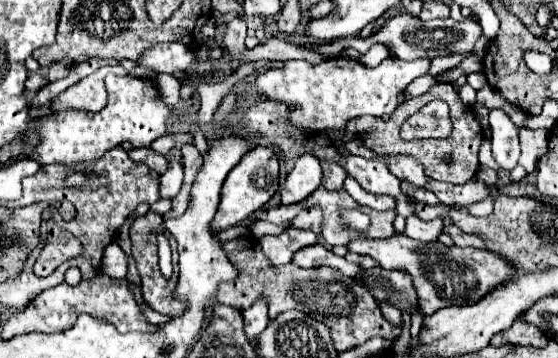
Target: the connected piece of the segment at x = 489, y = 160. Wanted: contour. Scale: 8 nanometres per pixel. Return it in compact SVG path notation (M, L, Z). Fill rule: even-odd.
M483 139L483 142L479 148L478 158L480 165L490 167L496 171L499 170L500 167L491 154L490 140Z

